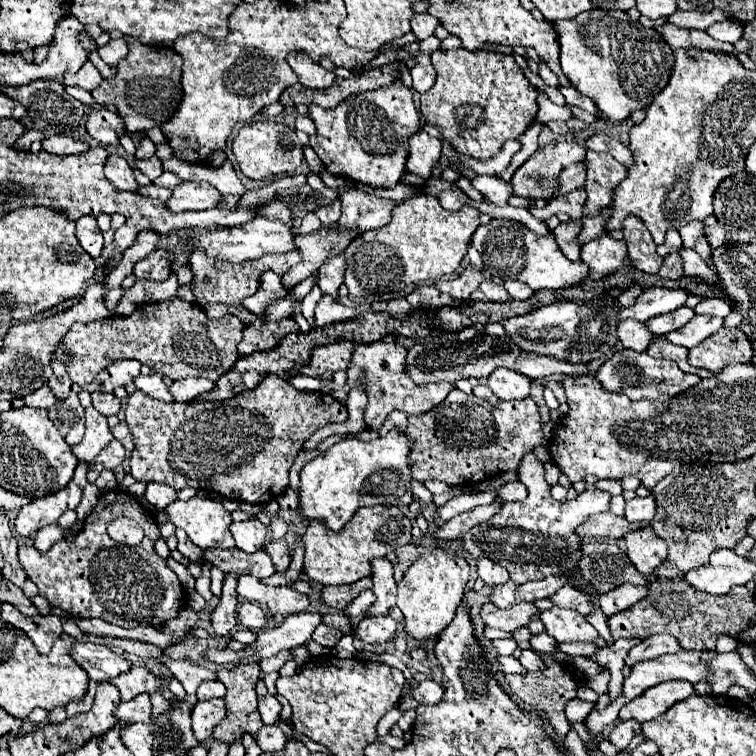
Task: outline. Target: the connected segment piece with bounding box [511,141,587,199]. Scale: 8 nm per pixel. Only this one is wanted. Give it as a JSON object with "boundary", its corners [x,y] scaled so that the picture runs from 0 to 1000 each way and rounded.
{"boundary":[[[737,187],[716,194],[679,231],[679,258],[692,263],[731,263],[737,231],[755,216],[774,213],[776,197],[761,187]]]}

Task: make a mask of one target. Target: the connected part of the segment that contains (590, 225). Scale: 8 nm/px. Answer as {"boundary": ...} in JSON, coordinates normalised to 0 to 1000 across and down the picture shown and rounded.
{"boundary":[[[803,274],[803,276],[798,276],[790,287],[774,287],[774,290],[771,290],[771,306],[769,306],[769,308],[766,308],[766,313],[763,313],[763,321],[769,324],[769,321],[771,321],[771,319],[776,319],[779,313],[784,316],[784,313],[795,311],[795,308],[800,306],[798,292],[803,292],[803,284],[806,284],[806,274]]]}

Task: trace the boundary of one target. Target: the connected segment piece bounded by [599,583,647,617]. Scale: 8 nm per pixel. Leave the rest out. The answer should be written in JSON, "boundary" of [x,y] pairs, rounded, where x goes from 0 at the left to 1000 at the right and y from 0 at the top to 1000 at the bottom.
{"boundary":[[[827,771],[827,774],[821,774],[821,776],[816,776],[816,779],[795,787],[792,790],[792,800],[795,800],[798,811],[803,816],[808,816],[808,813],[813,813],[819,808],[827,808],[835,800],[845,798],[853,787],[856,787],[856,776]]]}

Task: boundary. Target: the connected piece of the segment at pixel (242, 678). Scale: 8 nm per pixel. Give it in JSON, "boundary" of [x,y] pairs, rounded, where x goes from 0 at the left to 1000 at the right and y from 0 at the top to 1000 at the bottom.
{"boundary":[[[332,877],[332,880],[311,880],[306,885],[292,885],[287,890],[287,898],[300,909],[300,919],[298,919],[300,948],[282,967],[284,980],[306,985],[306,983],[316,980],[324,970],[340,975],[340,967],[348,962],[343,940],[340,940],[340,917],[337,917],[337,903],[343,898],[343,880]]]}

